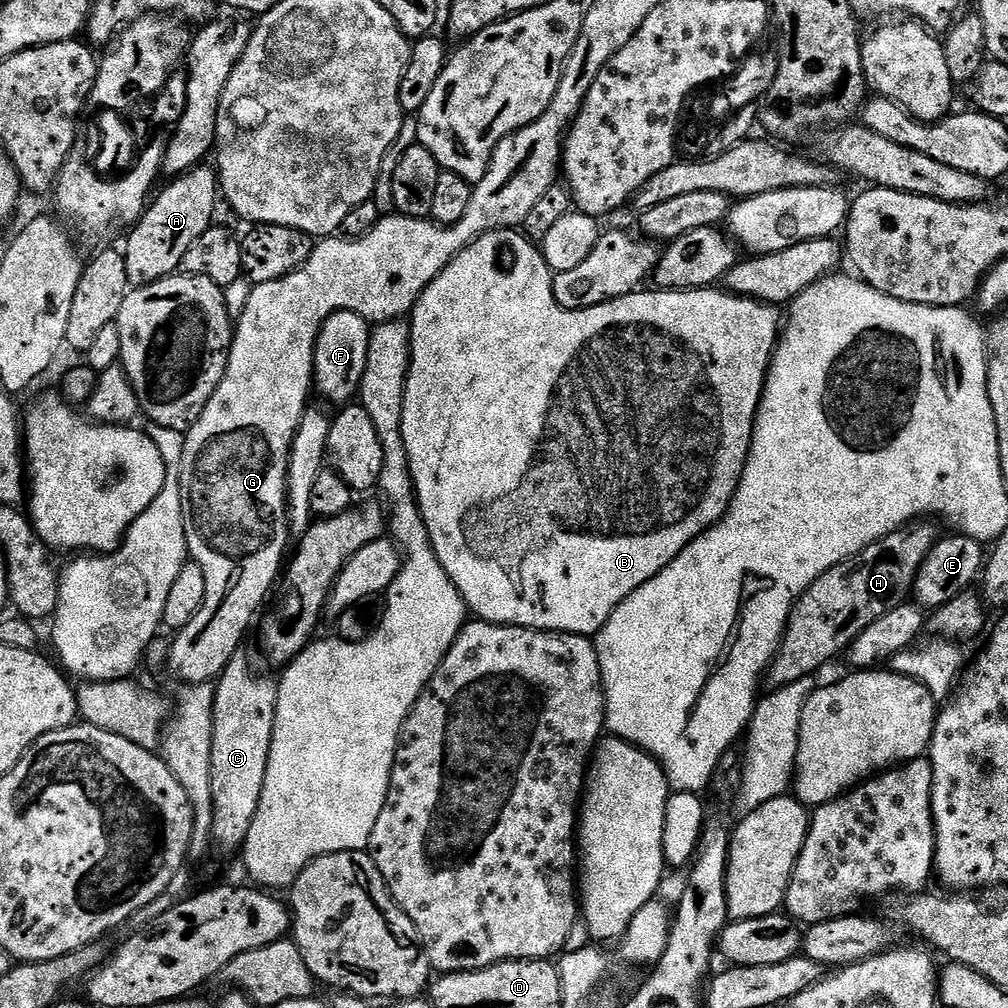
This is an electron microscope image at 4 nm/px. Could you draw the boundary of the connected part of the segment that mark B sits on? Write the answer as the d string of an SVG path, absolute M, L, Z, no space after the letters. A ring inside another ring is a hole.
M499 228L497 232L482 234L470 246L463 248L444 267L442 274L438 274L438 278L434 278L434 282L426 286L426 290L420 295L410 313L412 357L408 367L408 381L402 406L402 442L406 442L406 454L410 458L412 486L416 490L416 503L420 505L420 516L424 519L424 531L430 534L434 554L442 570L446 570L450 582L454 582L454 586L459 590L467 611L475 619L485 620L488 624L508 624L511 628L539 628L542 632L572 632L576 636L592 638L627 596L634 594L638 586L650 582L650 578L666 570L666 566L670 566L670 562L674 562L674 558L678 558L678 554L682 554L682 550L686 550L686 546L690 546L694 538L710 530L726 514L738 490L738 482L742 478L750 454L752 431L756 425L756 412L760 408L764 384L768 380L768 367L772 365L772 356L776 352L776 341L780 339L782 331L782 312L779 307L762 304L758 300L748 300L744 296L733 296L731 292L717 290L715 287L698 288L691 292L637 290L629 296L619 296L616 300L607 300L605 304L598 306L590 306L582 310L566 310L558 306L554 298L553 275L552 269L544 261L543 251L529 240L523 231Z

